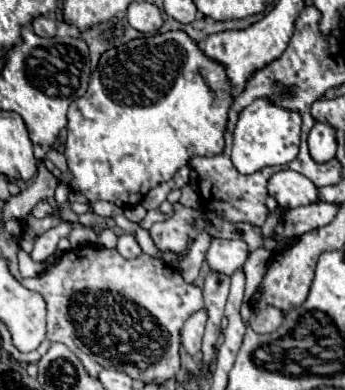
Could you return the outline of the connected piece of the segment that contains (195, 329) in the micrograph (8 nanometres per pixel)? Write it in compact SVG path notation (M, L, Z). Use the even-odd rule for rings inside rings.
M201 310L197 314L193 314L181 330L181 342L183 348L189 356L195 356L201 350L201 338L203 338L203 330L205 330L205 320L207 320L207 312Z

